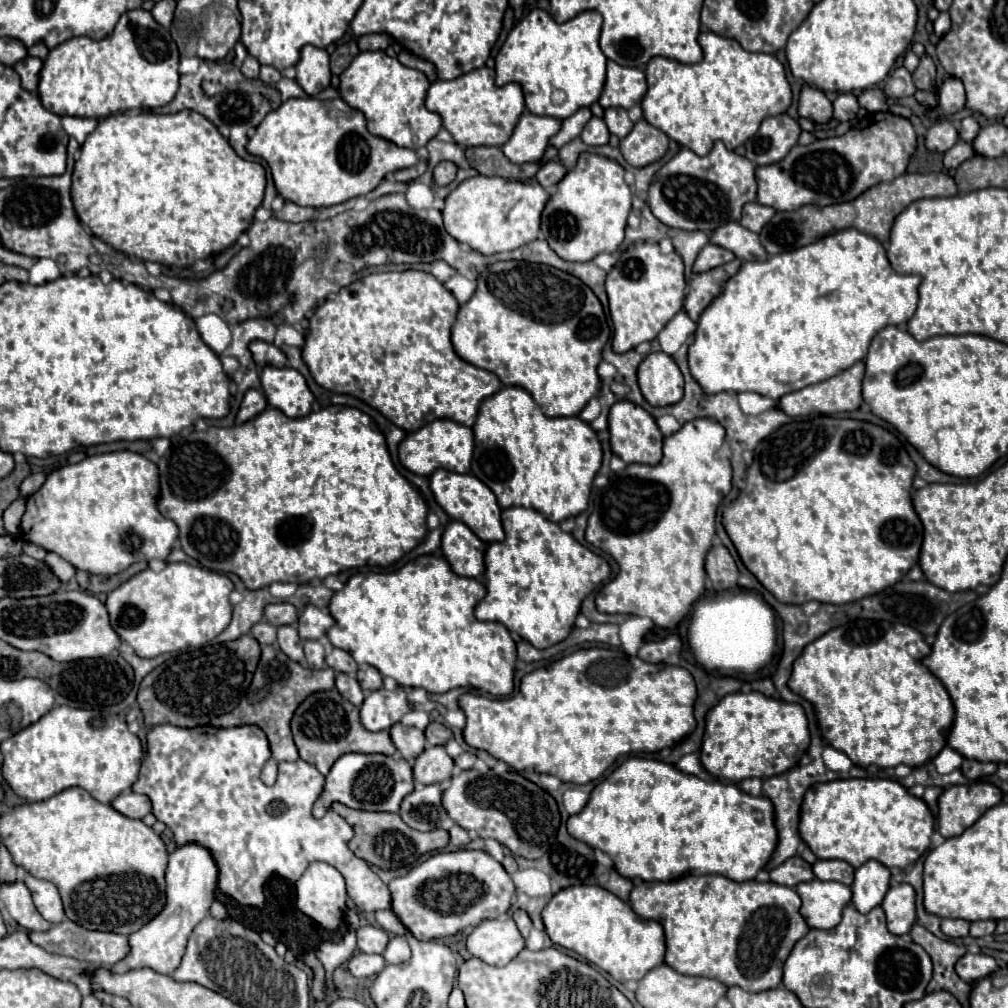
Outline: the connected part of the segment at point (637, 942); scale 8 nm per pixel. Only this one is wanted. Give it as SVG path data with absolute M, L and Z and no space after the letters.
M569 886L557 892L543 908L543 924L557 946L577 952L621 984L641 980L665 958L663 926L637 916L627 902L601 886Z

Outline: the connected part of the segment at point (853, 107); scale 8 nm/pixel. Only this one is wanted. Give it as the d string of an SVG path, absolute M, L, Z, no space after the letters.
M839 94L839 98L833 102L833 108L835 108L833 118L845 122L845 120L853 120L861 106L855 94Z

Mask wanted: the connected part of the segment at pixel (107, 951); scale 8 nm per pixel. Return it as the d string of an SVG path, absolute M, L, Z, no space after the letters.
M65 920L61 924L55 924L49 932L29 932L29 940L51 952L57 956L69 956L69 958L77 958L83 962L91 962L91 964L101 964L101 966L113 966L119 960L123 960L129 952L129 944L127 944L127 936L121 934L113 934L113 932L91 932L81 928L79 924Z

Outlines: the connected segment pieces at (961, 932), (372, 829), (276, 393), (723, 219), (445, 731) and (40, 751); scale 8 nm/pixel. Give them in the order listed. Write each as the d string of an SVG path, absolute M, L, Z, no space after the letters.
M943 918L941 920L941 930L943 930L943 934L947 934L951 938L967 936L969 934L969 922L967 920L957 920L957 918Z
M331 804L331 808L341 814L355 830L355 838L351 840L351 850L371 862L373 866L379 866L379 868L403 868L403 866L409 866L413 864L419 856L423 856L425 852L431 852L431 850L441 850L447 846L449 842L449 832L447 830L431 830L431 832L419 832L419 830L413 830L409 828L399 814L389 814L389 812L359 812L359 810L353 810L353 808L347 808L345 804Z
M265 366L261 372L261 388L267 402L289 418L301 418L311 412L315 400L305 378L295 368Z
M717 142L707 156L697 156L695 152L681 148L677 156L673 156L653 178L649 186L649 206L655 218L663 224L679 230L701 230L711 234L719 224L727 224L731 220L741 220L741 210L747 202L757 200L757 182L755 182L755 164L745 156L739 156L725 148L723 142Z
M431 722L425 730L425 738L429 744L445 744L447 740L453 738L453 732L439 722Z
M55 706L41 720L7 738L1 752L5 756L3 778L17 796L29 802L41 802L79 786L95 800L109 804L133 786L143 760L141 740L129 732L125 720L71 706Z

